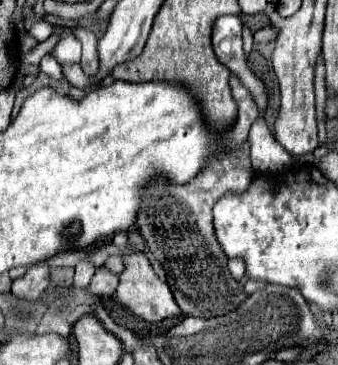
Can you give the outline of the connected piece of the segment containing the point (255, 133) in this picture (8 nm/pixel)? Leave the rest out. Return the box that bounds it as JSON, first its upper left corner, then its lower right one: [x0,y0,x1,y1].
[249,117,291,173]

